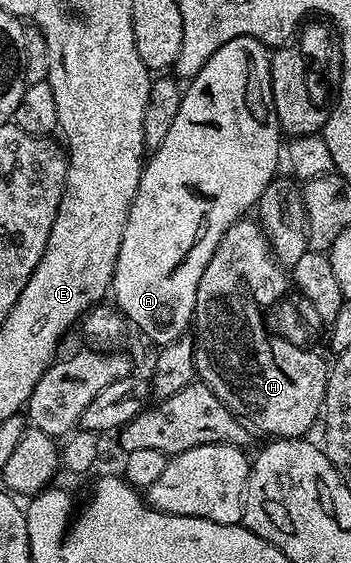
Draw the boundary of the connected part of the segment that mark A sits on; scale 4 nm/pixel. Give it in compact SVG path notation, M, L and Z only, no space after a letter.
M233 38L228 40L228 44L216 48L216 52L208 56L208 60L202 65L198 75L189 79L188 85L183 89L180 112L176 112L176 120L172 120L172 128L168 128L168 136L164 136L164 144L160 144L157 150L145 159L138 191L128 212L128 224L124 228L120 256L116 260L112 298L115 298L113 301L127 323L131 327L139 326L152 341L158 342L159 347L178 340L191 329L196 304L196 288L200 284L200 276L204 276L204 268L208 268L208 260L212 260L212 252L216 252L224 232L228 232L228 228L232 228L234 222L245 219L249 215L246 214L249 210L251 213L257 207L264 188L279 173L278 158L280 162L280 155L284 150L284 135L279 127L276 108L272 100L270 60L271 55L267 47L257 42L255 38Z

